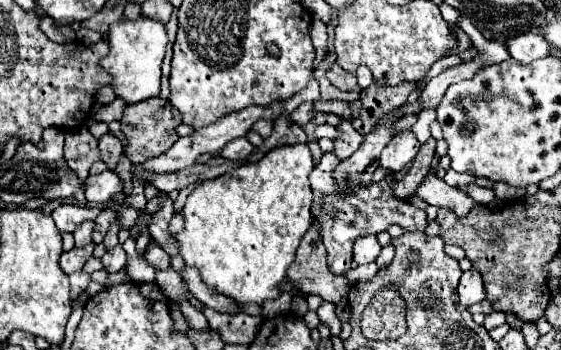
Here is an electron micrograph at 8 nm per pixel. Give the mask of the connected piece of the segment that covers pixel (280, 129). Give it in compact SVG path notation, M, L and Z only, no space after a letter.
M283 115L283 117L275 119L273 135L267 137L261 147L255 147L255 151L249 155L247 163L259 161L267 151L271 151L271 149L275 149L275 147L281 147L281 145L295 145L295 143L307 143L305 131L299 129L297 125L291 125L291 123L287 121L287 115Z

